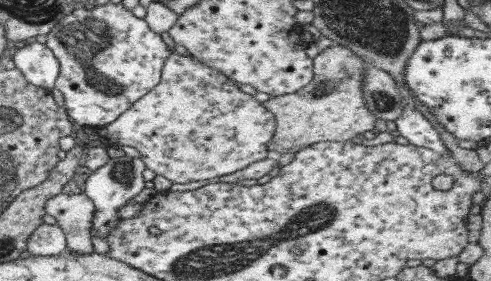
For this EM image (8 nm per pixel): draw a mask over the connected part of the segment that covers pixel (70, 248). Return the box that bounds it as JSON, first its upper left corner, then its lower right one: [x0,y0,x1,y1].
[45,193,96,255]

